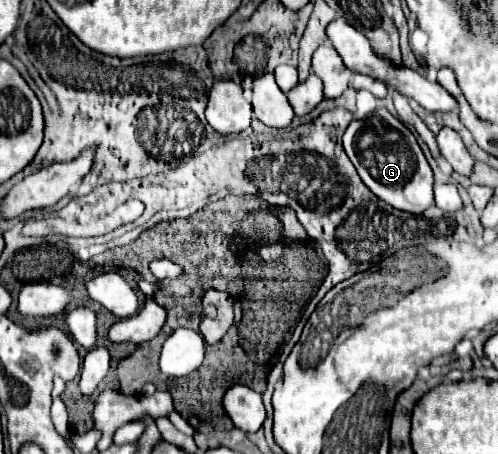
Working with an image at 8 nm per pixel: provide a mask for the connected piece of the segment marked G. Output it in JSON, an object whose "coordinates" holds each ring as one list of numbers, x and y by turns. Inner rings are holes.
{"coordinates":[[378,108,366,120,352,120,344,132,344,150,356,166,362,182,392,208,422,214,434,202,432,168,426,162,416,136,386,108]]}

